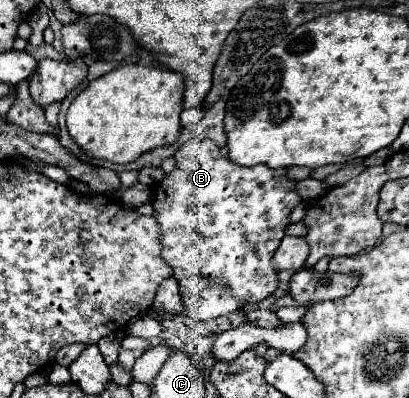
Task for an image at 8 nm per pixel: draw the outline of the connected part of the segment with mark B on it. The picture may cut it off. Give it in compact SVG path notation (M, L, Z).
M193 138L175 152L177 168L155 188L153 216L161 226L163 258L173 268L173 276L181 286L185 314L195 320L213 320L239 310L243 304L259 302L271 296L277 288L277 272L271 266L273 250L277 250L289 212L301 202L295 192L295 182L285 176L287 170L271 170L269 166L243 168L233 164L215 142Z

